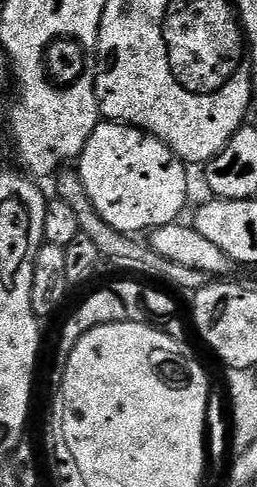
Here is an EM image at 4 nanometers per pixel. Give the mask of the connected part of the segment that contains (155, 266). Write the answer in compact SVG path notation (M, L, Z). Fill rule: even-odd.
M61 172L55 178L55 180L57 179L55 196L62 203L67 203L74 210L78 218L78 227L81 234L88 237L90 243L94 243L94 247L98 247L100 256L105 262L113 261L118 268L129 269L132 273L145 273L146 276L153 277L156 280L153 282L163 283L165 286L177 285L180 289L195 291L201 289L203 285L209 284L210 278L207 273L194 271L190 267L181 267L179 263L174 263L168 258L163 258L162 255L156 253L147 244L139 245L136 242L139 240L135 236L110 227L110 223L106 223L106 219L102 219L102 215L98 215L94 203L90 203L90 195L86 195L86 187L82 183L79 172L63 173Z

